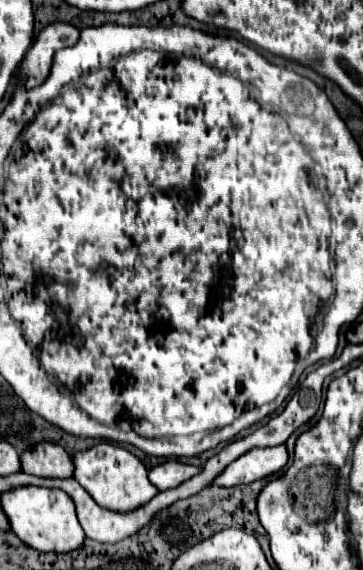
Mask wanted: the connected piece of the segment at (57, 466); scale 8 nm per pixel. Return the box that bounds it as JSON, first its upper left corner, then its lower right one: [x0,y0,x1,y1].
[20,444,74,478]

